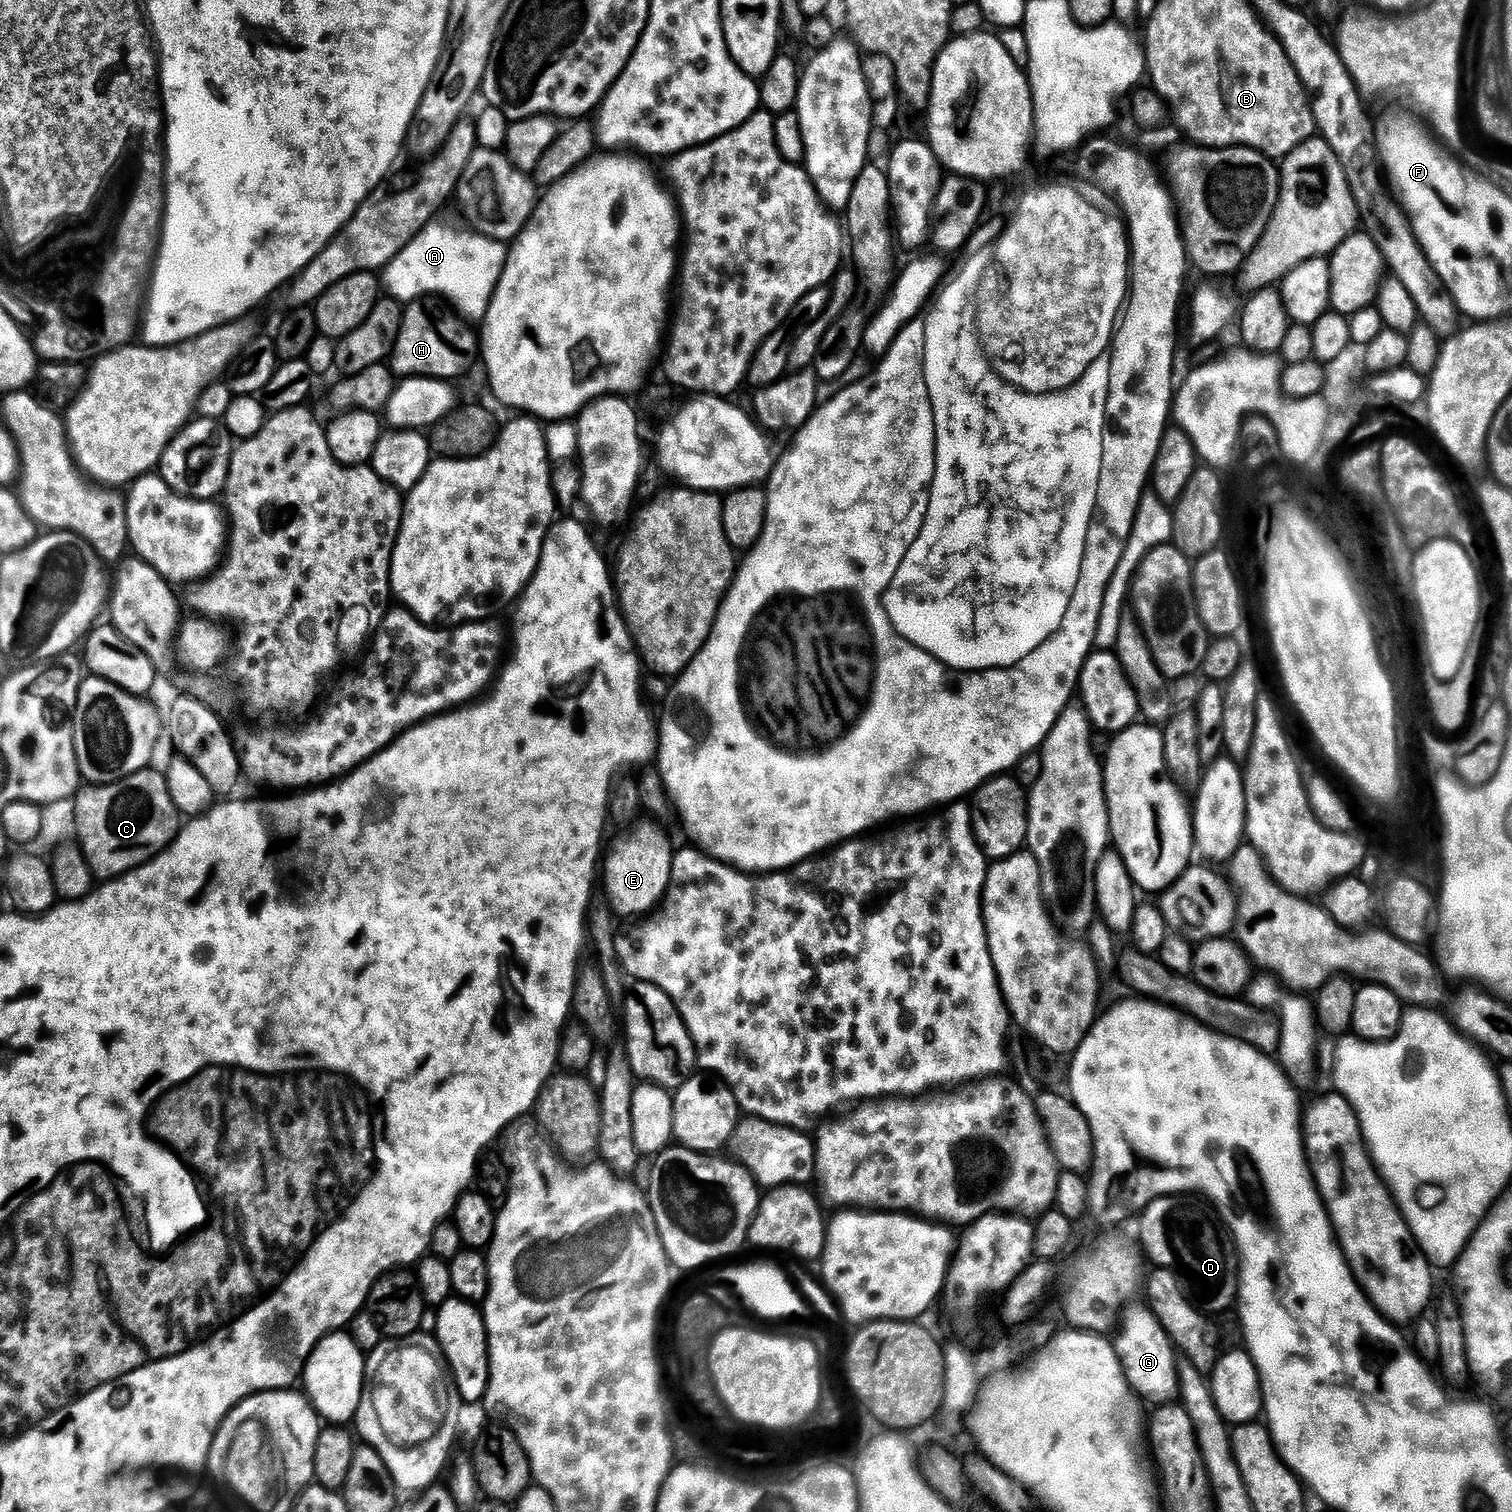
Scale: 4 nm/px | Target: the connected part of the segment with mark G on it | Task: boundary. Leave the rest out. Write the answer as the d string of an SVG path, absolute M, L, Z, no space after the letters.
M1147 1306L1136 1307L1129 1307L1123 1313L1118 1328L1120 1337L1114 1340L1116 1356L1124 1368L1128 1386L1137 1397L1145 1396L1146 1399L1153 1400L1153 1405L1156 1406L1175 1401L1180 1390L1178 1352L1152 1309Z

